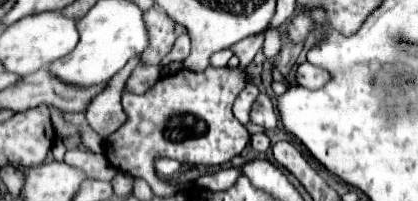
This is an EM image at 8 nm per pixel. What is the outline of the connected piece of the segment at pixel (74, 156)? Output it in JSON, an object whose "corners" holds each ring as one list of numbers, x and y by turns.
{"corners":[[85,149,67,151,65,153,65,163,83,169,87,173,87,177,101,179,101,181,111,181,117,173,117,169,111,167,111,163,107,161,107,157,103,153,95,155,93,151,85,151]]}

